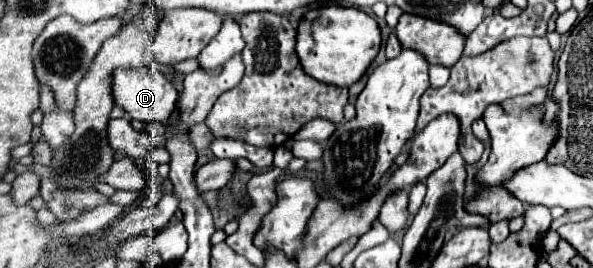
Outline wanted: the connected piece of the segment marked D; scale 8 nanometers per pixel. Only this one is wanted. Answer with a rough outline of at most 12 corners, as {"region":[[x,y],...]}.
{"region":[[116,69],[116,105],[132,119],[166,123],[178,91],[162,73]]}

